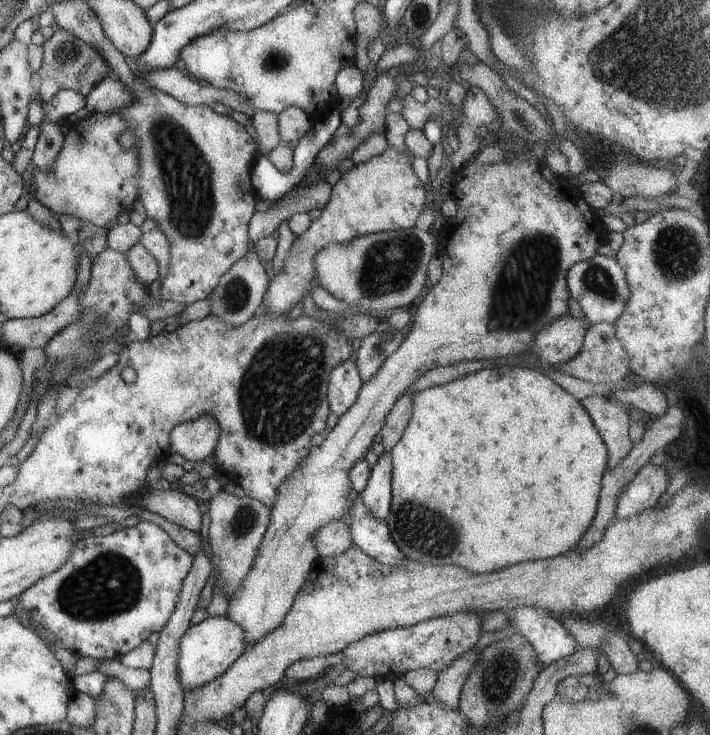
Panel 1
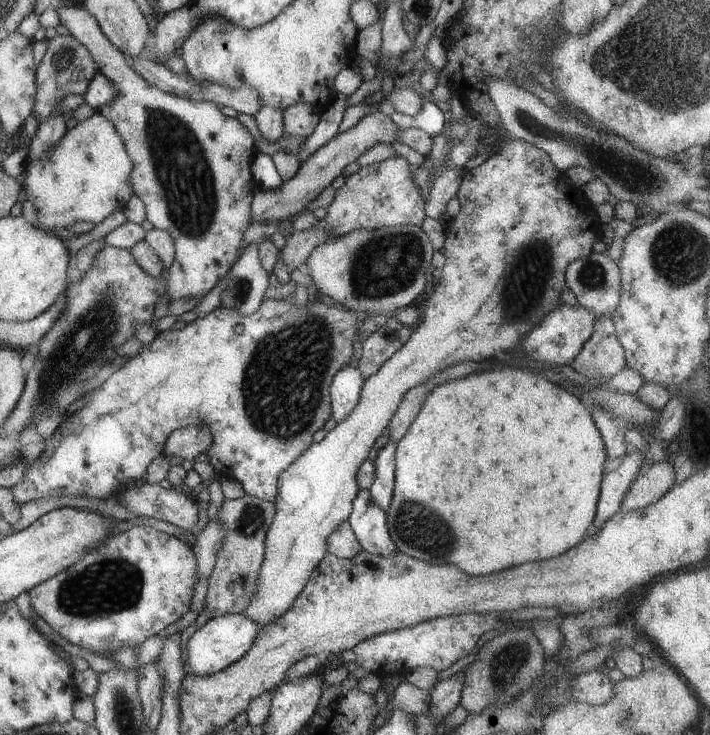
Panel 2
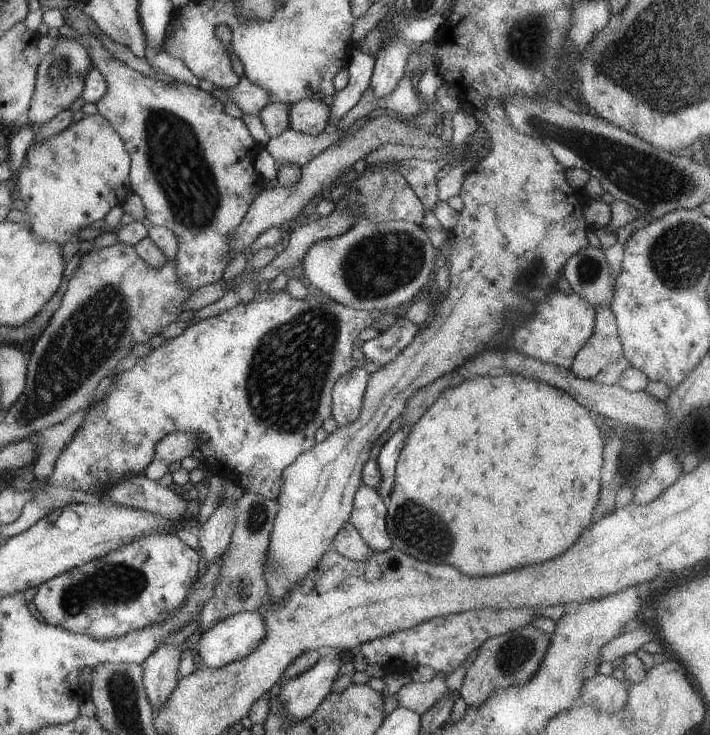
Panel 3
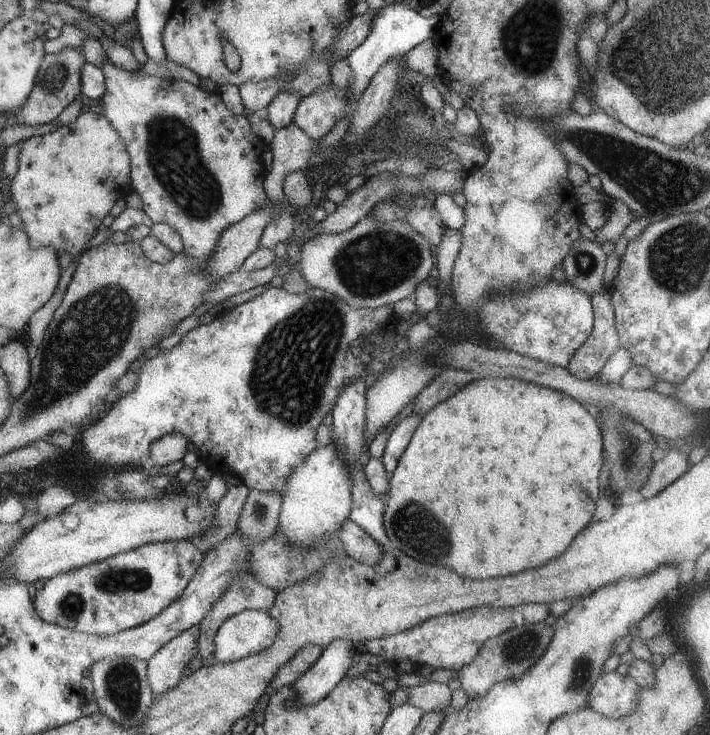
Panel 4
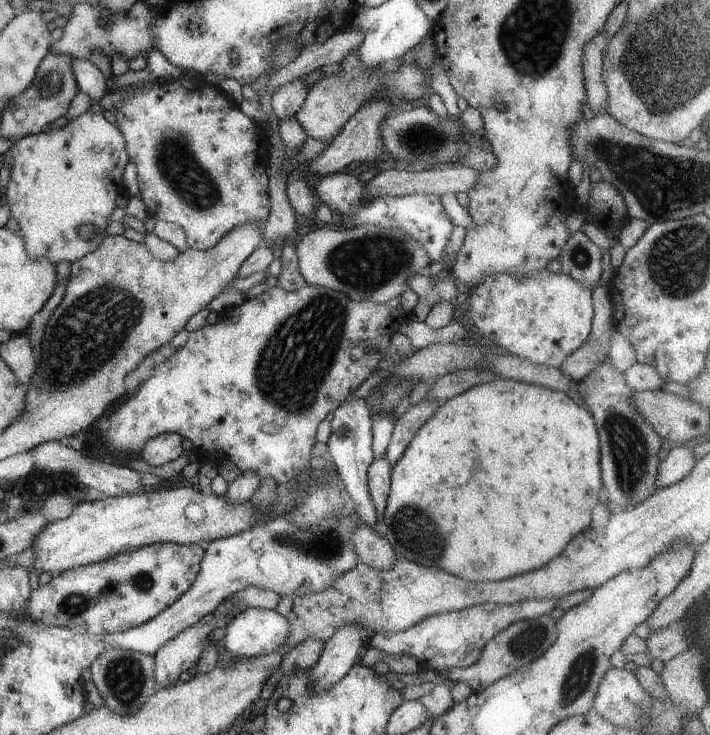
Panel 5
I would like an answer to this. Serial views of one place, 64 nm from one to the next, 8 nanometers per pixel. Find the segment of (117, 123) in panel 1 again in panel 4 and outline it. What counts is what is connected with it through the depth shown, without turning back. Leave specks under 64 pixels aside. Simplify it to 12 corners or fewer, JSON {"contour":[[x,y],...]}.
{"contour":[[103,115],[22,140],[4,186],[31,249],[75,259],[130,158]]}

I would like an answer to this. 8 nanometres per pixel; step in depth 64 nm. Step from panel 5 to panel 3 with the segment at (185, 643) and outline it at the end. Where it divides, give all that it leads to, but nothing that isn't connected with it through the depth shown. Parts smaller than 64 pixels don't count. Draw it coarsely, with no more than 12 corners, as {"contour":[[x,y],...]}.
{"contour":[[179,644],[159,645],[141,662],[151,714],[177,686]]}

